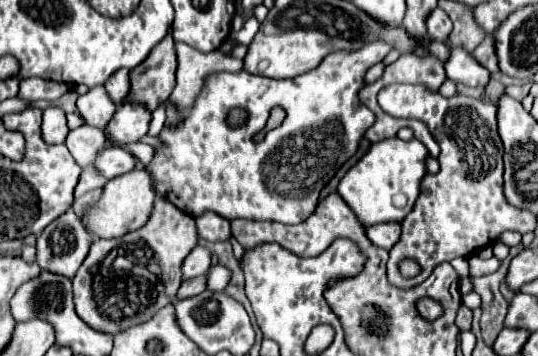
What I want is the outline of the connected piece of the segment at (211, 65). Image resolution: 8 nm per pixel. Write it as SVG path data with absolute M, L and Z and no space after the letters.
M176 44L176 54L178 54L178 70L176 70L176 88L170 94L168 102L176 108L176 112L188 112L190 106L194 104L196 96L200 94L204 74L212 72L240 72L244 68L242 60L230 58L222 54L220 50L214 52L198 52L192 46L186 44Z

